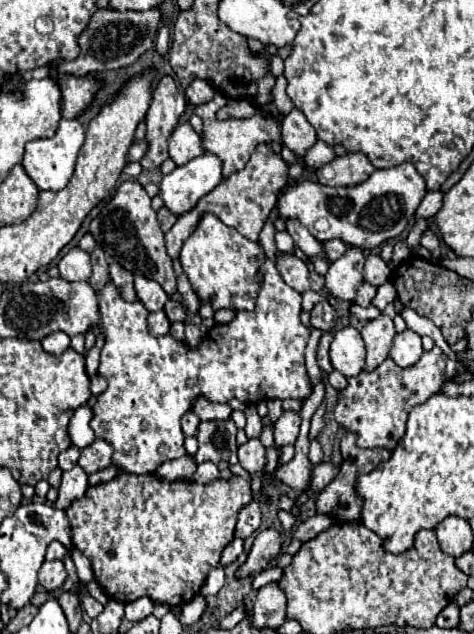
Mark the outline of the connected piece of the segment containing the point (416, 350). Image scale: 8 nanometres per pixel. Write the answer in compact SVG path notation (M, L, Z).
M405 329L403 333L395 335L393 347L391 347L391 359L399 367L411 367L411 365L415 365L421 355L423 355L421 335L417 335L411 329Z

